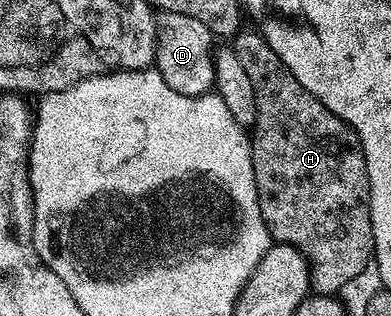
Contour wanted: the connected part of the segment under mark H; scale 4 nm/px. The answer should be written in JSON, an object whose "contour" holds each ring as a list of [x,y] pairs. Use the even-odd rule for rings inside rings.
{"contour":[[[242,30],[232,37],[235,58],[248,74],[255,89],[255,122],[251,129],[253,173],[257,187],[259,210],[270,237],[278,244],[290,244],[305,255],[309,264],[309,283],[319,296],[332,296],[355,274],[361,273],[374,259],[373,227],[369,217],[369,175],[361,143],[353,129],[344,124],[311,90],[307,90],[287,70],[287,66],[271,50],[260,31]]]}

